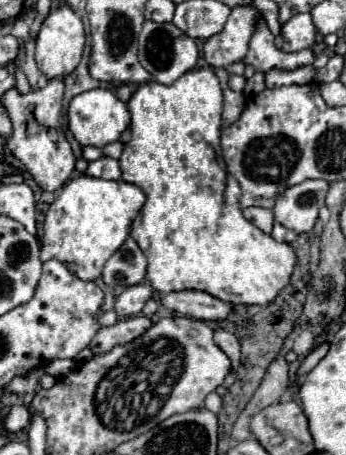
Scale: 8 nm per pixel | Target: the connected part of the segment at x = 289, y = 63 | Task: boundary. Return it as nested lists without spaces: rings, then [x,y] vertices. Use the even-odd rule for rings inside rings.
[[[259,20],[253,40],[249,44],[247,58],[243,62],[253,66],[255,72],[261,72],[261,74],[267,74],[269,70],[285,70],[287,72],[287,70],[295,70],[295,68],[313,64],[313,60],[315,60],[313,50],[301,50],[301,52],[287,54],[287,52],[281,52],[279,48],[275,48],[273,38],[275,36],[269,32],[265,20]]]

